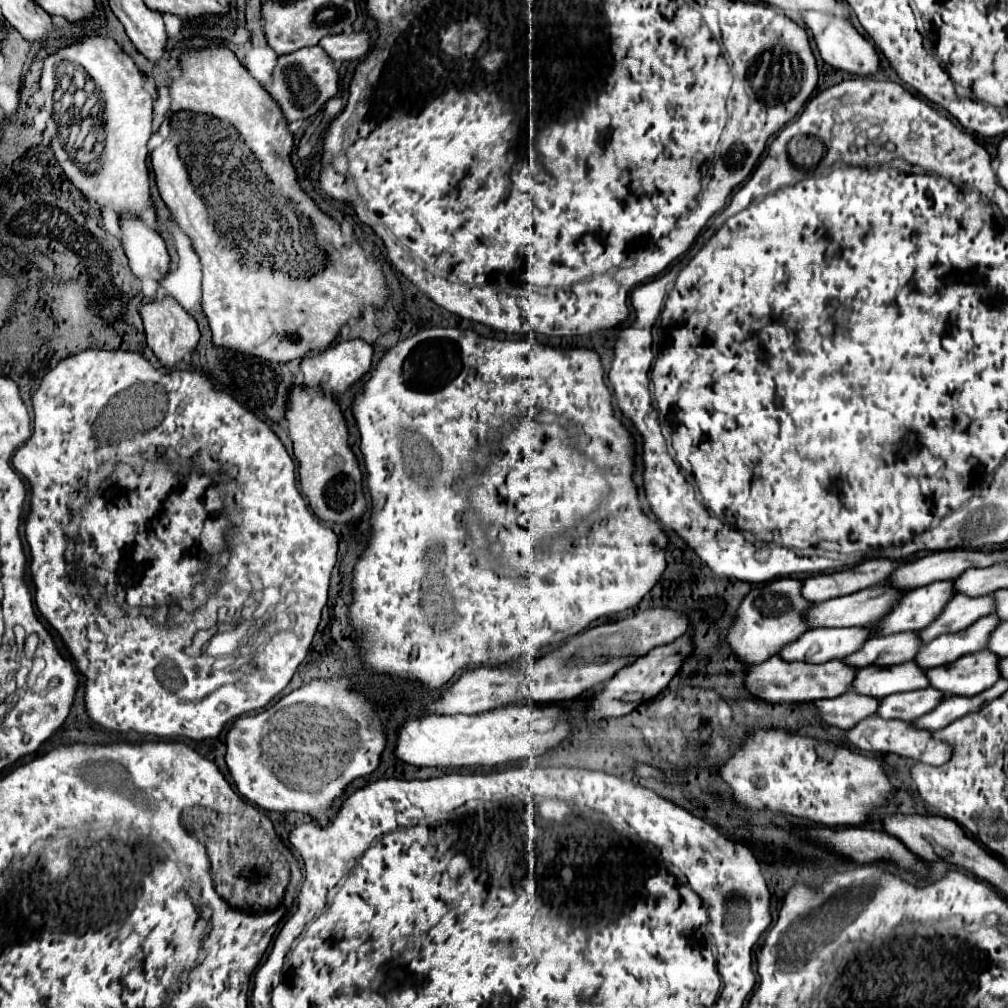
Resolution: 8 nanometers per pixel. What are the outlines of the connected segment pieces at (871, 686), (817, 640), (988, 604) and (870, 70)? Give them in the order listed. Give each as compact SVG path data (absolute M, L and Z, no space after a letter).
M913 661L899 663L893 667L863 667L855 671L855 679L851 683L851 691L859 695L869 695L875 699L883 699L891 693L925 689L925 671L913 667Z
M861 627L811 629L795 641L783 645L777 655L787 663L827 663L857 651L857 647L861 647L861 643L869 637L871 635L861 635Z
M955 595L939 613L939 617L919 631L921 643L929 643L937 635L943 633L957 633L971 623L975 623L979 617L985 617L993 611L993 597L977 597L969 599L967 595Z
M803 11L801 15L805 21L805 27L813 33L813 39L819 47L821 59L827 65L841 69L841 71L847 71L851 75L861 75L861 77L877 73L879 57L877 57L875 47L869 41L865 41L863 35L859 35L859 31L851 25L851 21L847 17L829 15L829 13L821 13L821 11Z

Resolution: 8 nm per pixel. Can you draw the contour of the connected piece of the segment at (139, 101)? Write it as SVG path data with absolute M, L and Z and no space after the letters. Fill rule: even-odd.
M87 37L81 43L65 47L57 51L57 55L49 56L49 67L55 67L55 59L71 61L81 65L95 85L101 89L105 99L105 151L101 153L101 171L99 171L99 189L91 189L93 195L89 199L105 205L117 213L117 217L133 217L141 215L147 207L153 205L151 201L151 183L149 183L149 169L147 169L147 141L153 133L151 127L151 113L153 113L153 99L143 87L143 77L129 55L121 51L121 47L107 37Z

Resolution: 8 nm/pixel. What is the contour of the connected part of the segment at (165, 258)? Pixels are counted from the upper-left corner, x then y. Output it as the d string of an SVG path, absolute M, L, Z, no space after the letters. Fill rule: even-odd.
M141 217L121 219L123 249L129 257L129 267L139 279L153 279L161 285L169 273L171 257L165 241L145 225Z

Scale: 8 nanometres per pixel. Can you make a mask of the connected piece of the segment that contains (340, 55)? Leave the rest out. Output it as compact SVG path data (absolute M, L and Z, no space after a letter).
M365 31L359 33L341 33L341 35L329 35L321 39L321 47L329 53L333 61L351 61L351 59L361 59L369 53L371 37Z

